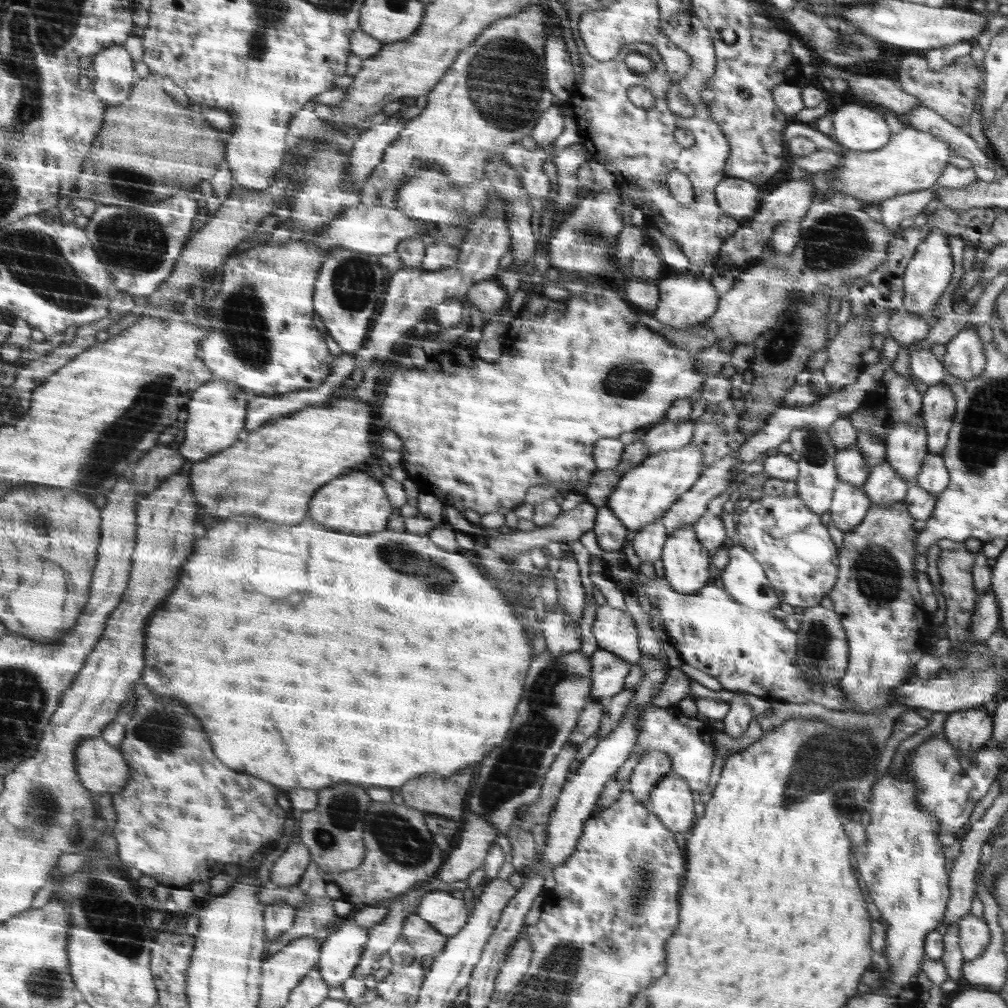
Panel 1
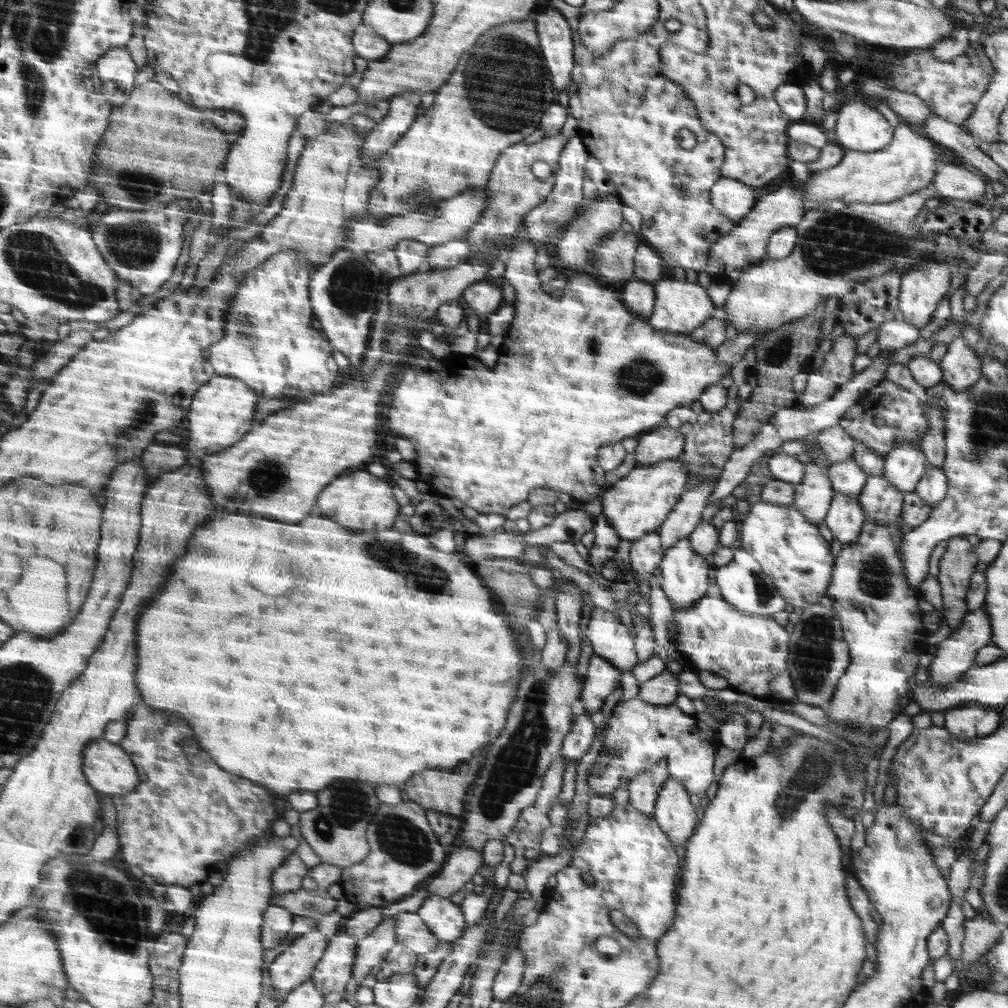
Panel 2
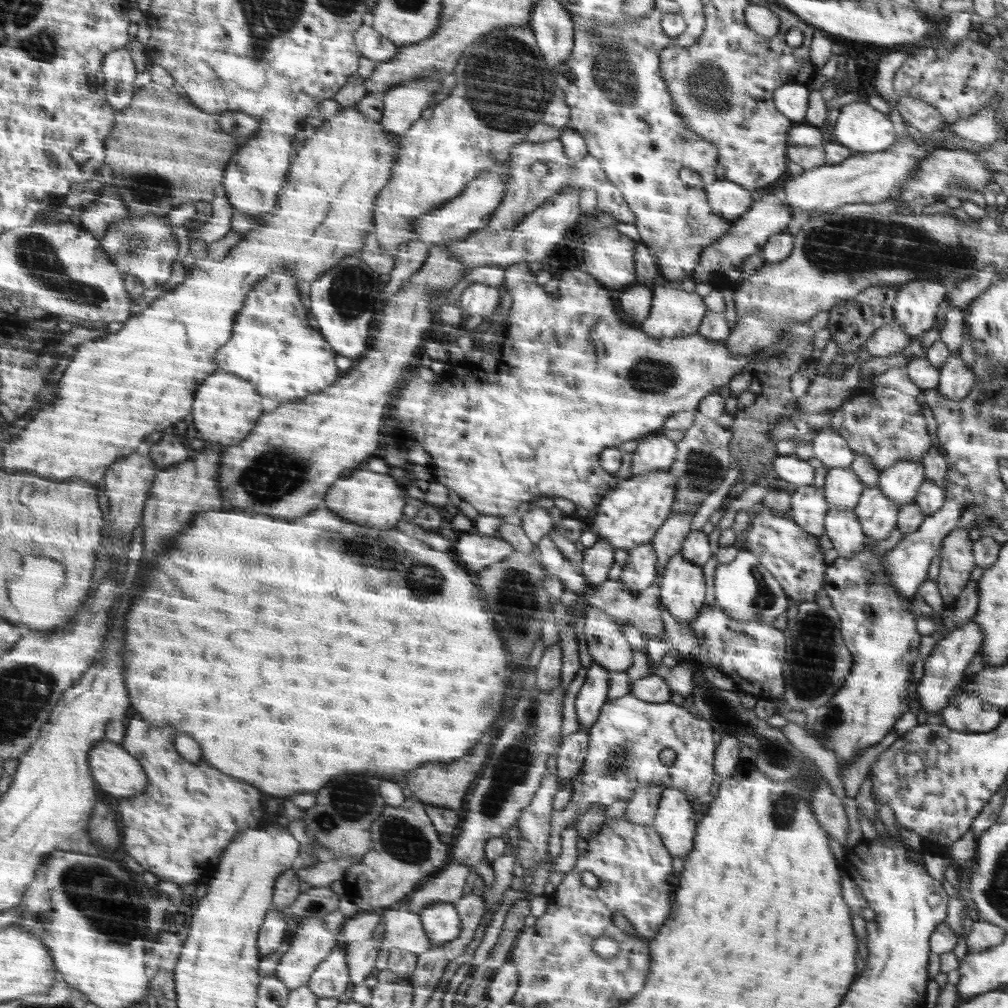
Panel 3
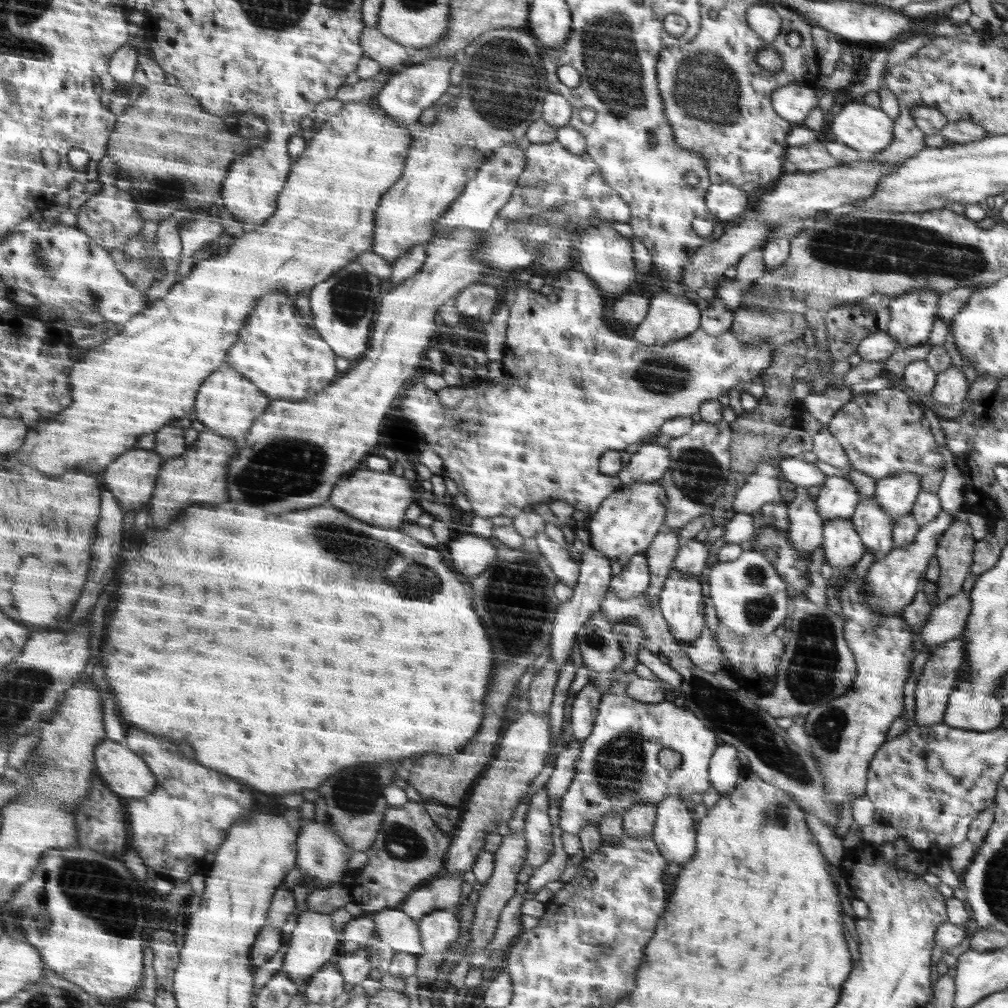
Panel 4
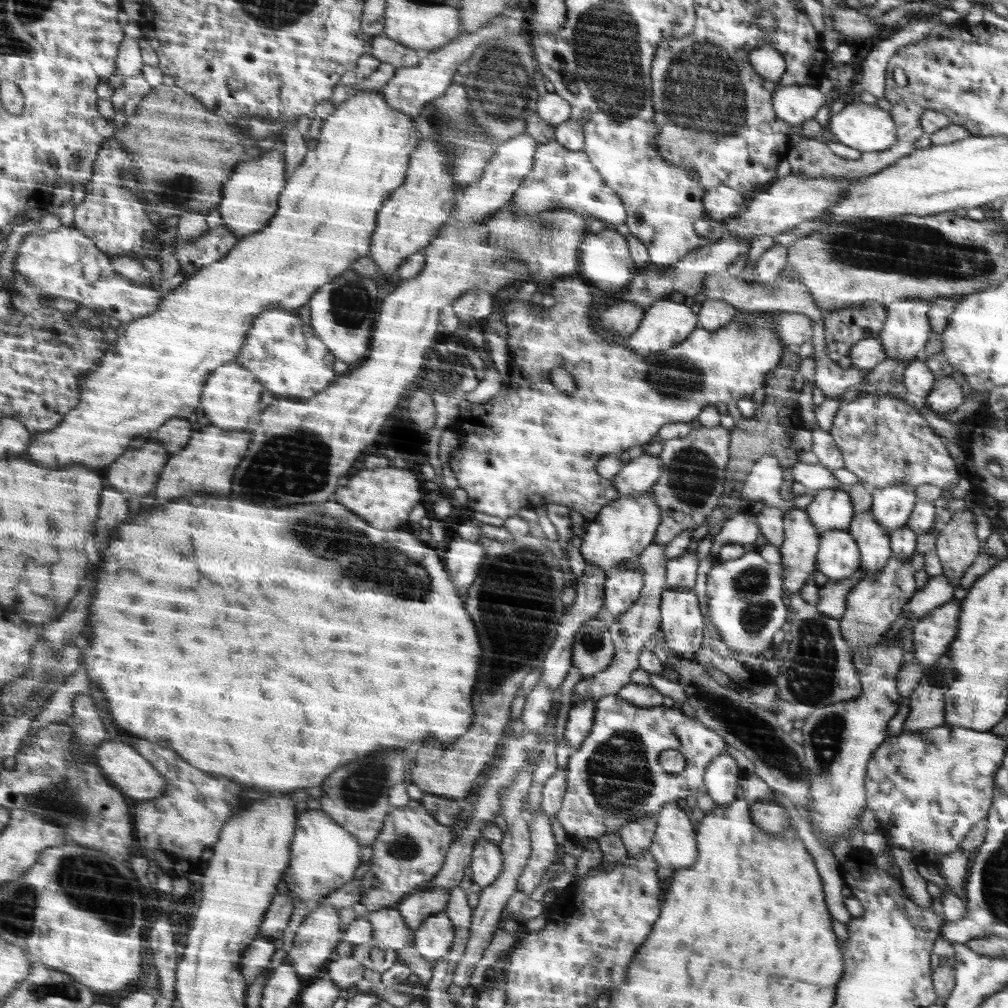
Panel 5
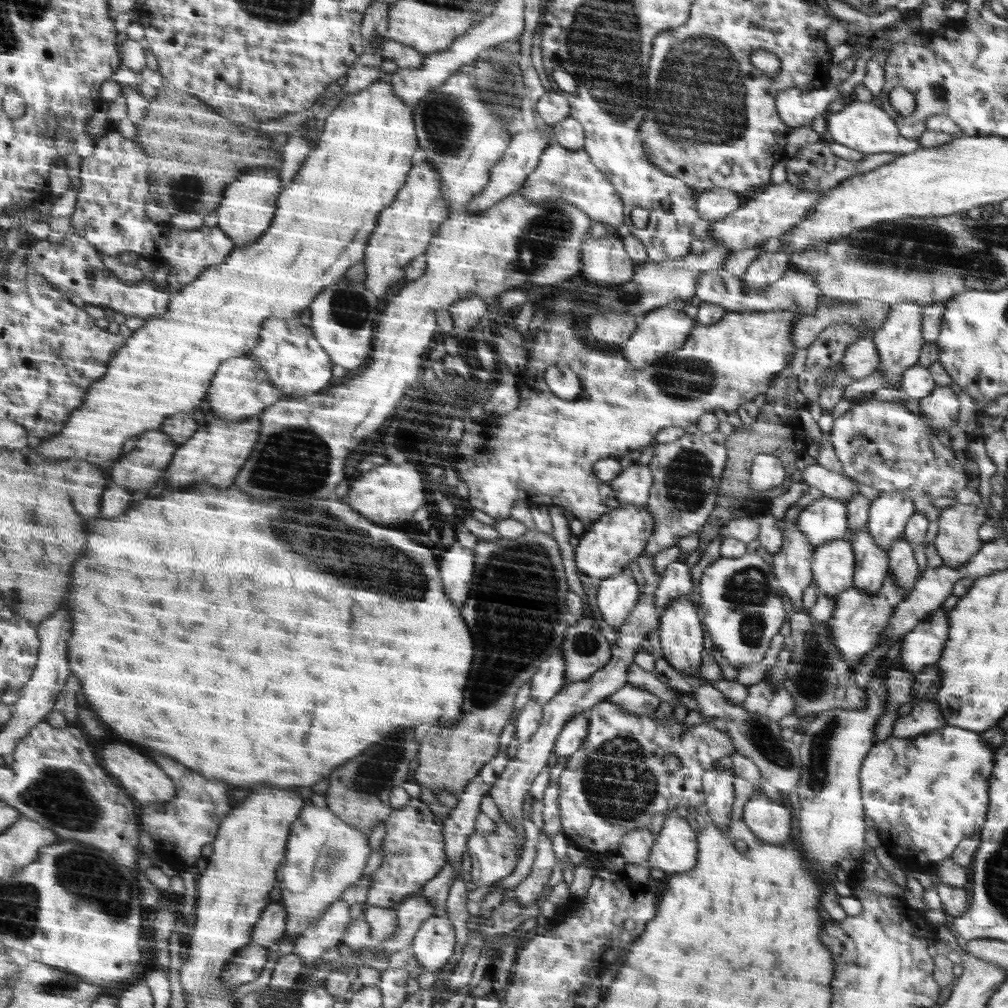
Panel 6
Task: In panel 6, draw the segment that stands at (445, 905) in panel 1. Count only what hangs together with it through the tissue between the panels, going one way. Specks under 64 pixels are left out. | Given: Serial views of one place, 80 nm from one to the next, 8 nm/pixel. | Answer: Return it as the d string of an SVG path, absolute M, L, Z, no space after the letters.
M434 915L420 925L411 945L424 973L440 970L453 956L454 944L457 944L454 929L446 915Z

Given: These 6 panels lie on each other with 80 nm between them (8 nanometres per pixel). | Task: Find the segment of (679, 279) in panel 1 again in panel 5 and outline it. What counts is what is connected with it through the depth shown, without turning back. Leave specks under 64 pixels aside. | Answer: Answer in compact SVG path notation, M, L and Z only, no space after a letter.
M674 297L659 300L645 310L640 326L629 338L629 344L640 356L650 356L688 339L698 325L696 314L683 299L680 303L674 302Z

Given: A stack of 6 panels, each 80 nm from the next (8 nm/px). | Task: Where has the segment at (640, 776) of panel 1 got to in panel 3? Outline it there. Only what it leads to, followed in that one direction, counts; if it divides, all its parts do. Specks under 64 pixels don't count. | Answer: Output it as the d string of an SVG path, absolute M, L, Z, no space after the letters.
M659 784L641 786L634 791L632 798L627 801L625 816L634 824L651 826L660 802L663 788Z

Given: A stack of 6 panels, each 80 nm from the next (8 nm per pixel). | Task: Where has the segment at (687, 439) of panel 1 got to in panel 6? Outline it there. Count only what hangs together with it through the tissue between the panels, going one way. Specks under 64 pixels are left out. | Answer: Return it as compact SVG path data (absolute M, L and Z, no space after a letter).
M634 461L608 484L612 487L621 506L625 504L644 506L648 502L652 483L653 476L648 465L638 465Z

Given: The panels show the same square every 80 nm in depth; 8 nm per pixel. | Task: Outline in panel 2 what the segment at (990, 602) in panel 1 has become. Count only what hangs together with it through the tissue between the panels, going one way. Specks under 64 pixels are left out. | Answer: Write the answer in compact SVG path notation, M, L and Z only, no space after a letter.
M986 604L978 608L974 613L966 615L965 622L961 627L953 632L944 642L940 642L936 647L934 658L928 661L928 671L930 671L930 681L937 686L943 686L949 682L957 682L966 671L968 671L975 662L978 650L988 645L993 638L992 625L990 625L990 616L986 611Z

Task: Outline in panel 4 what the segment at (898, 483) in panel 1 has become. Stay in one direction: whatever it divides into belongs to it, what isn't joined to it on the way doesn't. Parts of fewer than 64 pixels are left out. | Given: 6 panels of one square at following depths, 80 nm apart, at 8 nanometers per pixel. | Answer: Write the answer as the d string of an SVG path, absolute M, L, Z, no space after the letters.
M875 496L865 498L857 504L855 514L851 518L858 536L865 543L865 550L870 550L878 558L884 557L893 550L893 524Z

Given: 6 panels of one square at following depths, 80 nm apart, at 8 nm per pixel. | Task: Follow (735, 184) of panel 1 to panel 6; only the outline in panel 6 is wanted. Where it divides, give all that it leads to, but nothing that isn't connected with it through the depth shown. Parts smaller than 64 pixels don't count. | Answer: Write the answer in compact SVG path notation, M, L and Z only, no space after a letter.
M714 188L700 192L695 204L702 220L722 221L724 216L738 210L740 198L729 189Z

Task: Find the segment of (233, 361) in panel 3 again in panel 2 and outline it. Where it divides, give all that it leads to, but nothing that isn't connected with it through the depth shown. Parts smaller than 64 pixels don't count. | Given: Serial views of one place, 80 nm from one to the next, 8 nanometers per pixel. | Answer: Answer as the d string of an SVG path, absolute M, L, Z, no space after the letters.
M286 251L267 258L261 266L255 266L245 274L223 318L225 336L210 350L210 360L218 375L234 376L268 398L300 398L326 393L328 388L334 386L338 366L334 364L332 348L312 326L313 310L309 301L309 282L312 275L310 268L312 264L309 264L302 253Z

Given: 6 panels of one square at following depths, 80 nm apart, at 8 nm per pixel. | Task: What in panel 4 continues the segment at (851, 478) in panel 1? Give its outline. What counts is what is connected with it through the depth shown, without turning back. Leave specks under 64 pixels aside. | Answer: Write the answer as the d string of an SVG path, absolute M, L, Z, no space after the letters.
M827 476L815 499L818 514L823 520L849 520L855 514L859 496L852 481L844 477Z

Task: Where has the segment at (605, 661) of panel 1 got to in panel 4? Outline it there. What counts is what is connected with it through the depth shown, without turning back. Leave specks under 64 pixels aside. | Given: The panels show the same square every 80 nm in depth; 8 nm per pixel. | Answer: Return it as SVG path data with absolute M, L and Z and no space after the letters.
M593 675L589 683L570 701L572 736L582 742L592 735L600 704L605 696L604 692L593 685Z

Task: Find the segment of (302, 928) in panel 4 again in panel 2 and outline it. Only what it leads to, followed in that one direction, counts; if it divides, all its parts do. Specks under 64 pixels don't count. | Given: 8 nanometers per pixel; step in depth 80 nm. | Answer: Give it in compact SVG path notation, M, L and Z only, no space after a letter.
M314 929L301 934L277 956L267 967L267 974L270 975L276 994L285 998L294 988L311 980L313 971L323 958L329 943L330 939L326 935Z

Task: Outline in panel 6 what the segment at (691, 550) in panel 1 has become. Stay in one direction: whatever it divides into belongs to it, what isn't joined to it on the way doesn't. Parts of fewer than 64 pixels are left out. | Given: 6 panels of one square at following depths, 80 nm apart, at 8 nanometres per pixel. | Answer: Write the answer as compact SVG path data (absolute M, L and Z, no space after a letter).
M678 597L674 603L668 605L666 611L662 613L659 628L661 650L664 652L662 659L666 660L674 671L686 676L698 674L698 668L702 662L702 640L704 640L702 620L690 602L691 597Z

